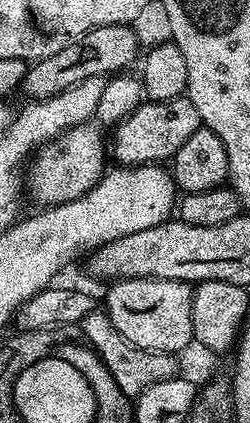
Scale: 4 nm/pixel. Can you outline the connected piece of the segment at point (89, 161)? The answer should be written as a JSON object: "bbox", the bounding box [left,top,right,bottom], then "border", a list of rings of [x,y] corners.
{"bbox":[30,123,107,206],"border":[[[82,123],[76,129],[69,129],[53,142],[44,145],[34,154],[30,162],[31,193],[42,206],[62,205],[83,196],[106,172],[107,137],[97,129],[88,129]]]}

